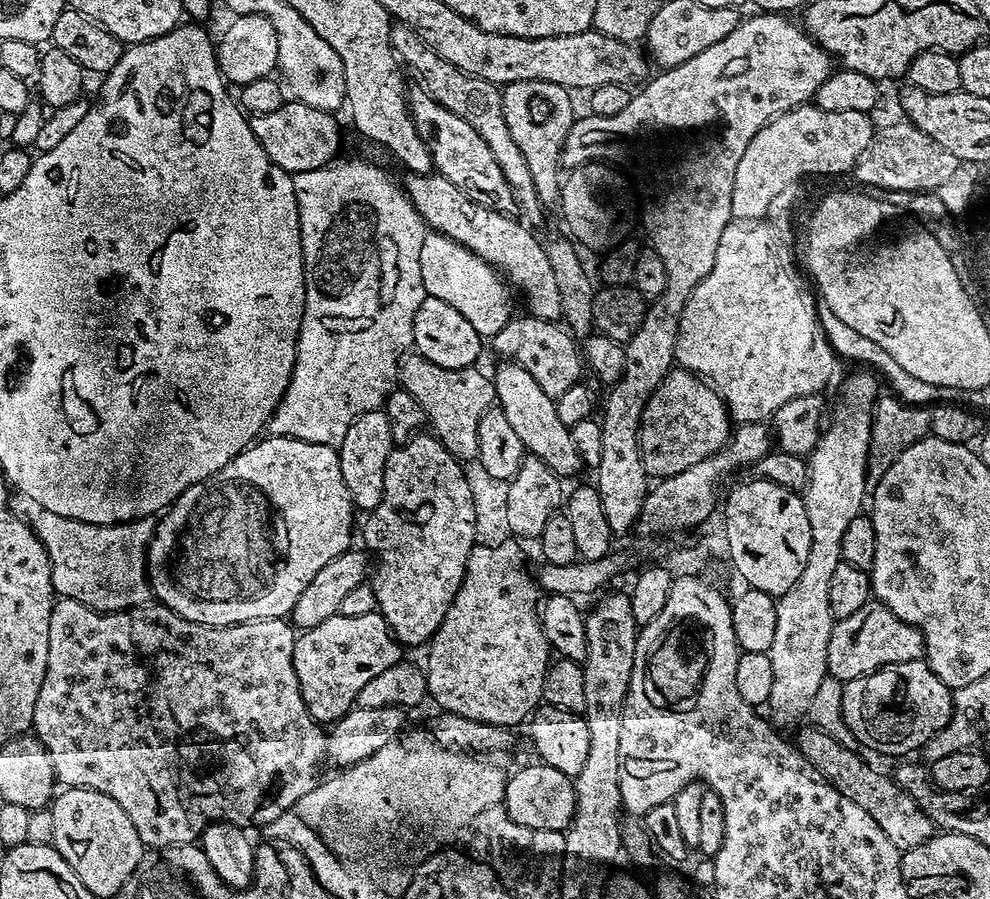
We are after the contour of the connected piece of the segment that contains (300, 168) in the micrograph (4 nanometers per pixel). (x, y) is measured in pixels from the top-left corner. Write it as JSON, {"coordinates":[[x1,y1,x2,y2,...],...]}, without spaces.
{"coordinates":[[292,98,274,110,274,114,252,116,250,123,262,150,266,150,279,168,295,174,324,168,341,155,340,128,336,125,336,118,331,112,306,106,301,100]]}

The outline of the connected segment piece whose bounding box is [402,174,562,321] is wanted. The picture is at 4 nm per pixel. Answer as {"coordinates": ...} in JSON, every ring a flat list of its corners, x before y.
{"coordinates":[[442,175,408,176,402,180,402,187,412,199,412,205,431,231,440,232,457,240,474,254,482,257,501,273,513,289,524,295,527,315,543,320,561,319,562,297,558,294,558,281,550,266,547,247,535,236,531,227,525,226,511,215,496,212,493,208,474,202,462,189,454,186]]}

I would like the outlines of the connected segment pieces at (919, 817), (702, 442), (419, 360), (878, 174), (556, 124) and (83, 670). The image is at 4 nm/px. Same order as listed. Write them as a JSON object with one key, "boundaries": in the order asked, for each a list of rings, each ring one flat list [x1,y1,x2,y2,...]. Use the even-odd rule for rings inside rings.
{"boundaries":[[[813,726,803,728,799,729,801,732,797,734,796,740,794,739,795,747,800,749,800,753,842,796,850,798,850,802,855,802,857,806,862,806,862,810,866,810,866,814,870,814,870,818,878,822,882,834,886,834,886,838,890,838,890,842,894,842,894,846,900,849,901,853,908,852,914,846,922,846,922,842,934,835,932,819,920,809,913,796,897,786,891,775,883,776,878,769,871,768,859,756,859,751,840,745,820,729]],[[676,366,650,394,640,423,640,461,649,477,663,478,682,474,694,462,710,458,722,450,732,435,733,421,728,415,728,405,707,379]],[[419,354,405,355,398,373,398,384,403,391,410,393,422,406,427,423,432,424,431,431,436,439,446,446,446,450,455,460,475,461,478,457,478,422,482,414,493,407,496,399,496,387,491,379,479,372,479,367,447,368,437,366]],[[901,122,901,124,888,124,881,132,879,129,873,135,870,146,866,146,866,150,862,150,862,154,856,159,854,176,857,176,862,183,869,184,869,186,864,186,872,190,889,188,892,192,908,192,907,194,935,193,950,177,950,174,958,169,960,162,961,160,954,158,954,154,950,154,950,150,946,150,946,146,938,146,938,142,934,142,934,138,930,138,925,132,918,130,915,124]],[[526,80,503,85,502,88,506,124,510,134,522,150,530,173,534,178,537,196,544,206,555,205,560,199,562,183,562,153,568,131,572,128,573,93,554,82]],[[57,599,50,614,50,654,46,658,46,678,42,678,42,690,38,690,38,702,34,702,31,731,46,750,57,781,64,788,98,790,106,794,106,798,118,802,118,806,126,810,126,818,134,822,138,838,149,849,173,848,199,841,204,829,217,822,236,824,245,830,251,829,251,824,269,824,274,822,274,818,286,814,298,798,316,788,321,779,320,763,323,765,328,755,325,729,312,719,310,710,306,710,306,702,302,702,302,690,294,670,296,637,291,623,284,618,247,620,225,628,211,628,190,622,159,602,123,612,95,612,77,600]]]}

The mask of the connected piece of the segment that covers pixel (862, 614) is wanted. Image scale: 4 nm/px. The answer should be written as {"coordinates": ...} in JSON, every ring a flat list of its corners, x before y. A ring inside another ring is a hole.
{"coordinates":[[875,598,869,599,862,610,850,614,850,618,835,621,830,634,830,646,826,646,828,676,841,682,862,678,879,668,890,668,898,662,915,660,924,660,924,639,920,631,902,622]]}

